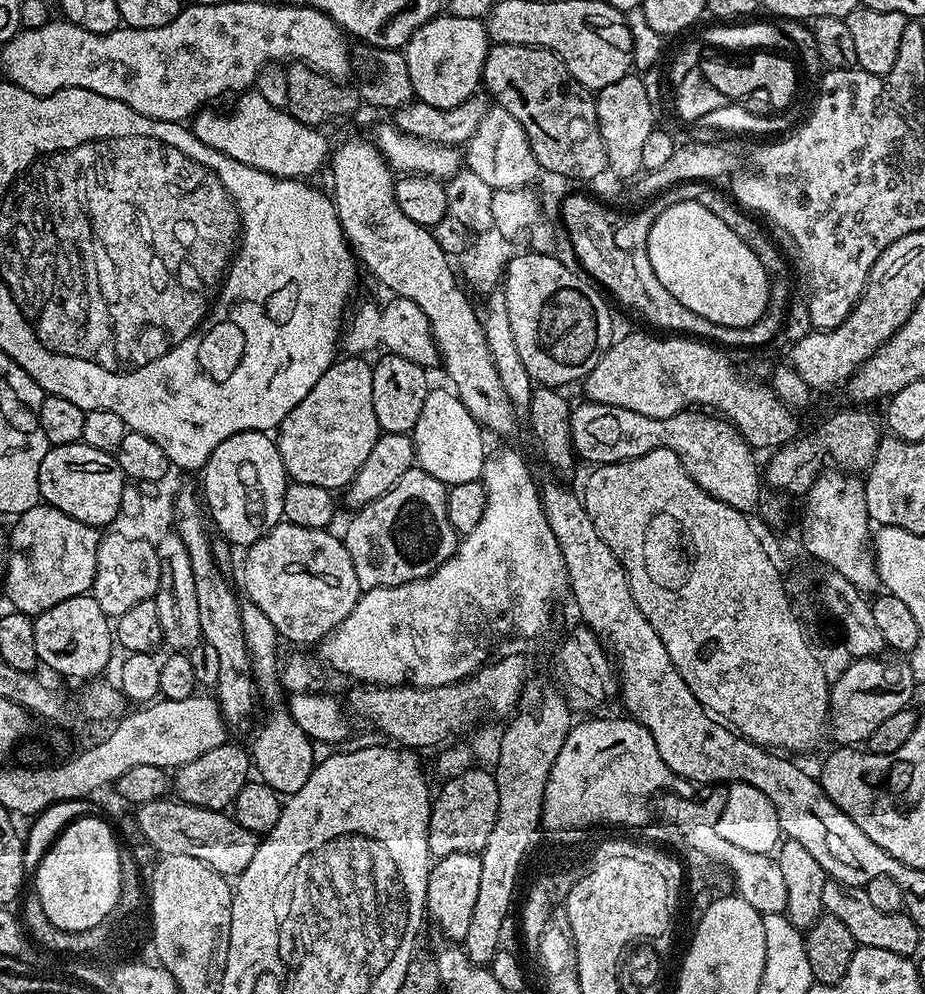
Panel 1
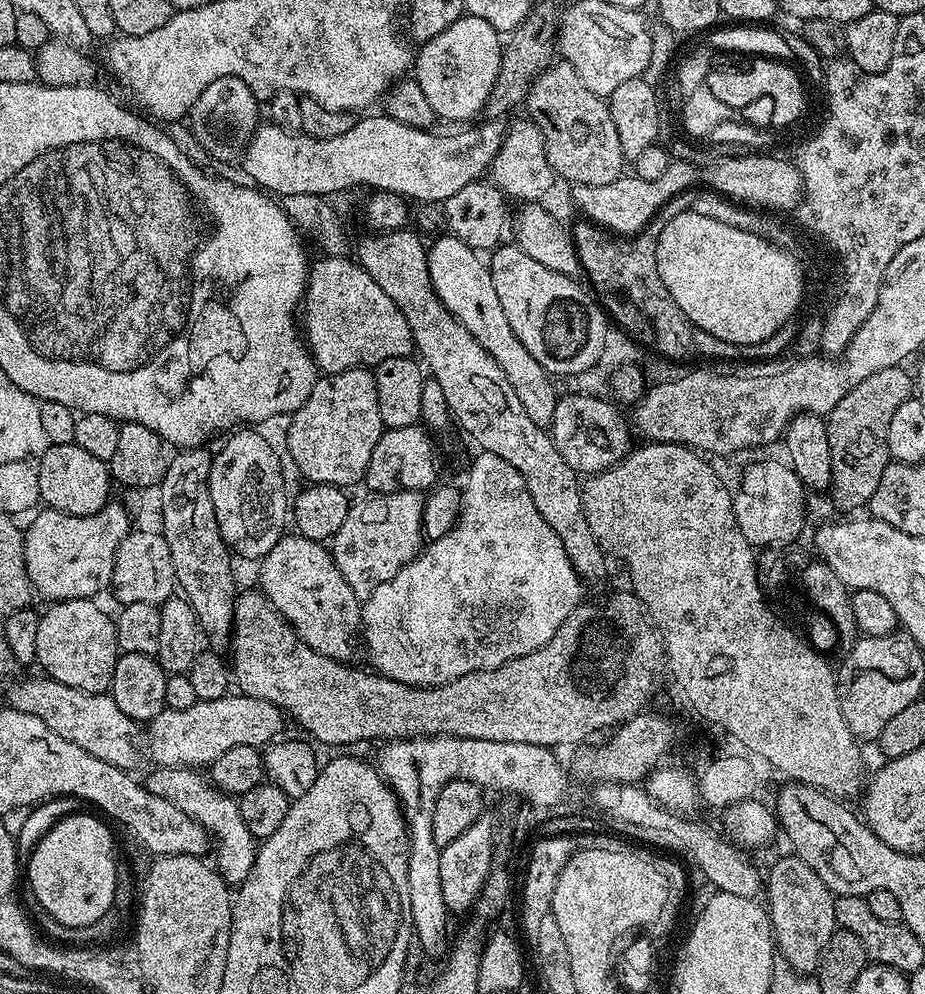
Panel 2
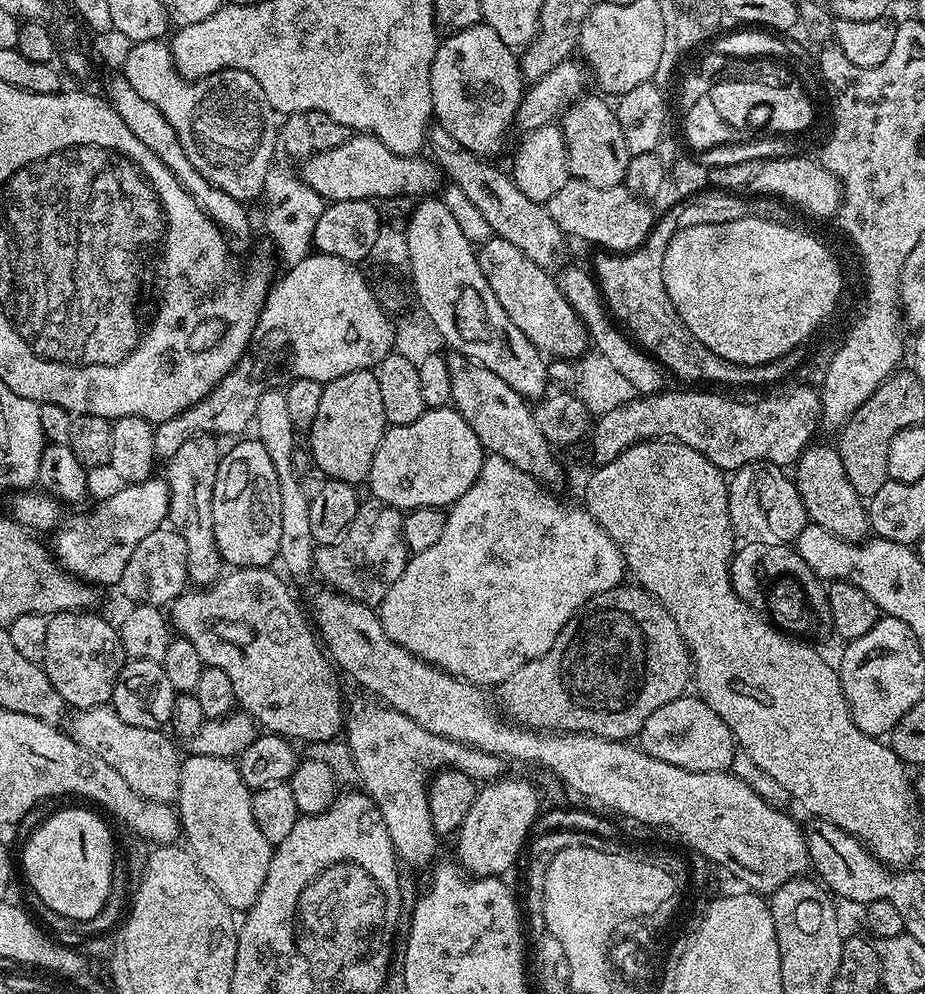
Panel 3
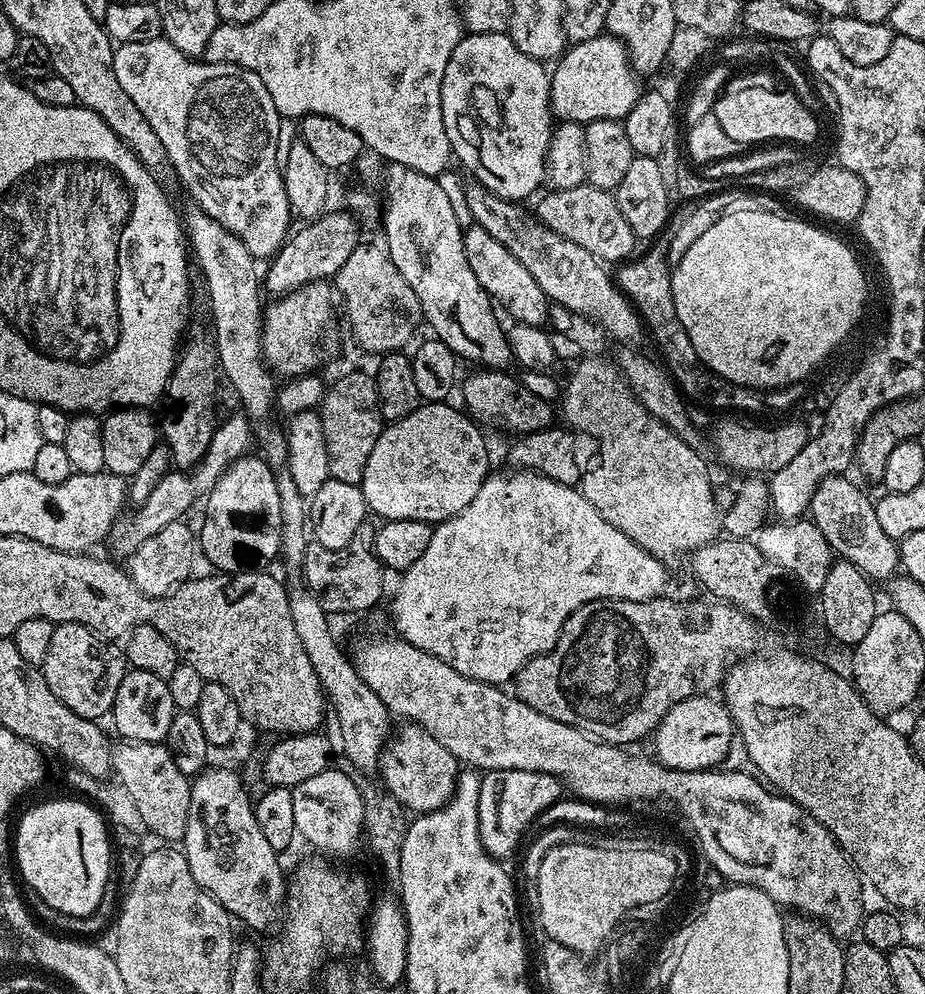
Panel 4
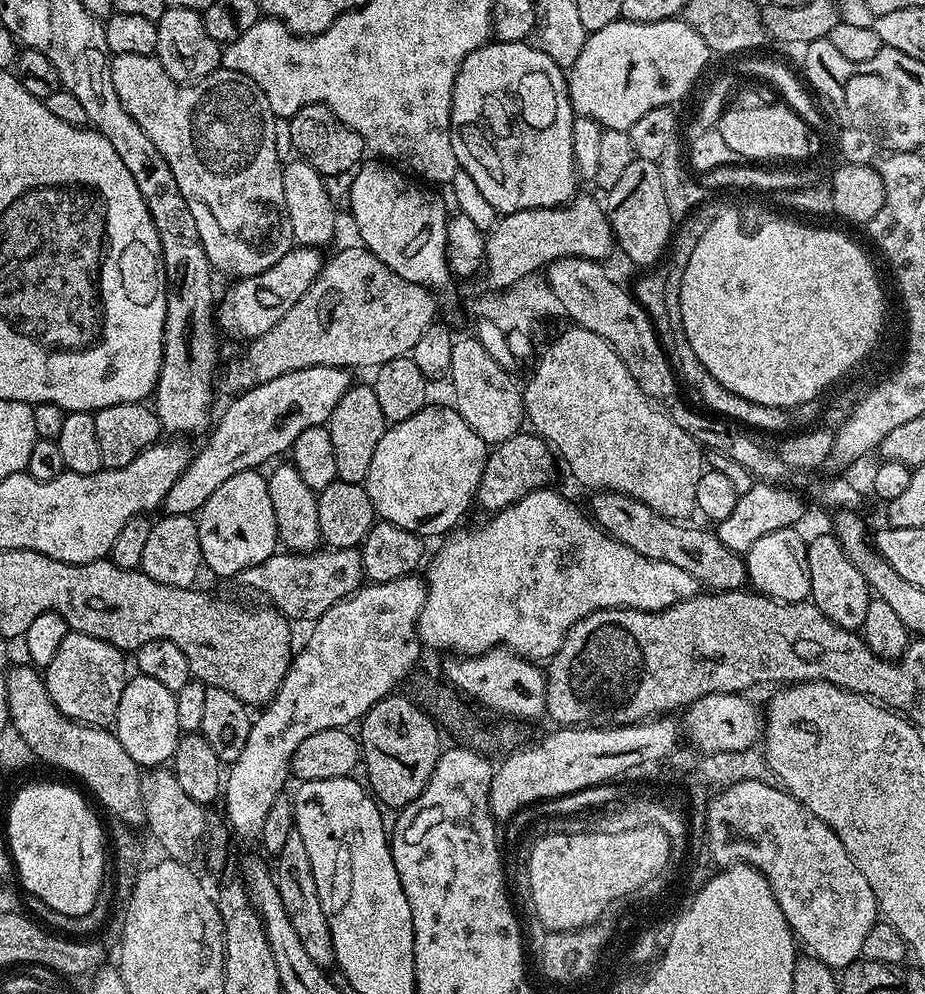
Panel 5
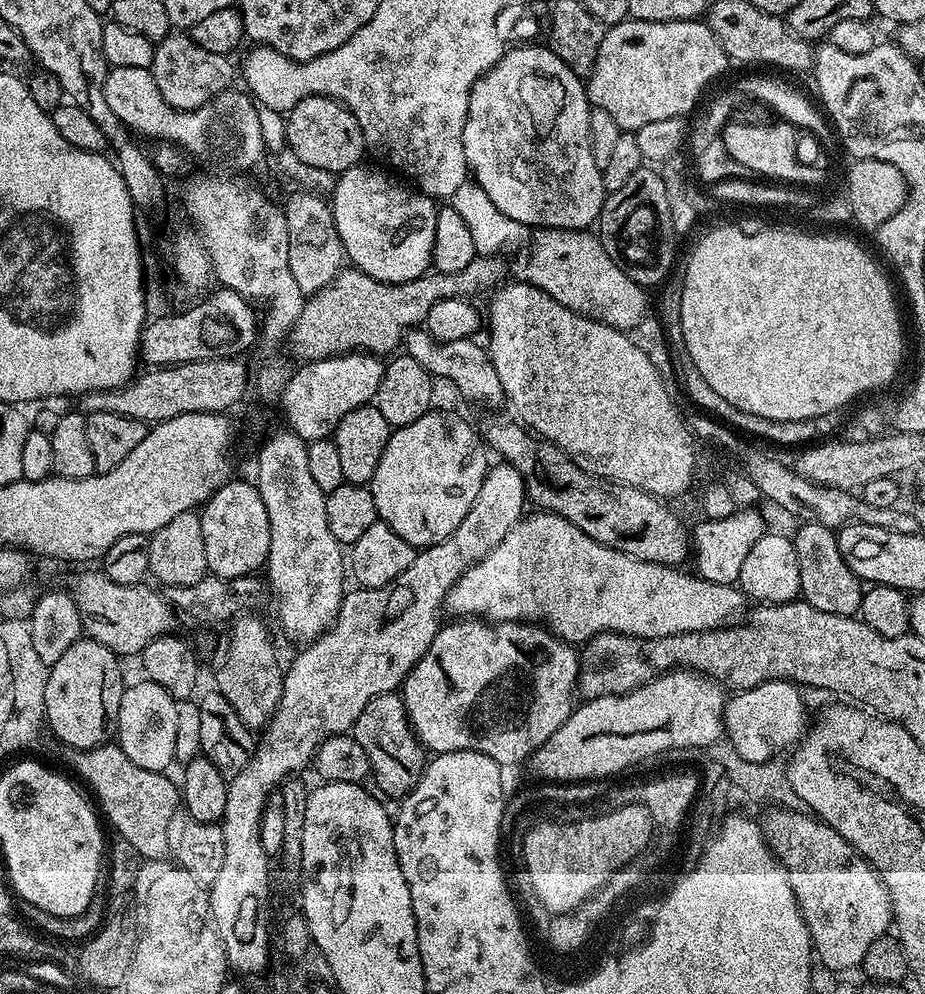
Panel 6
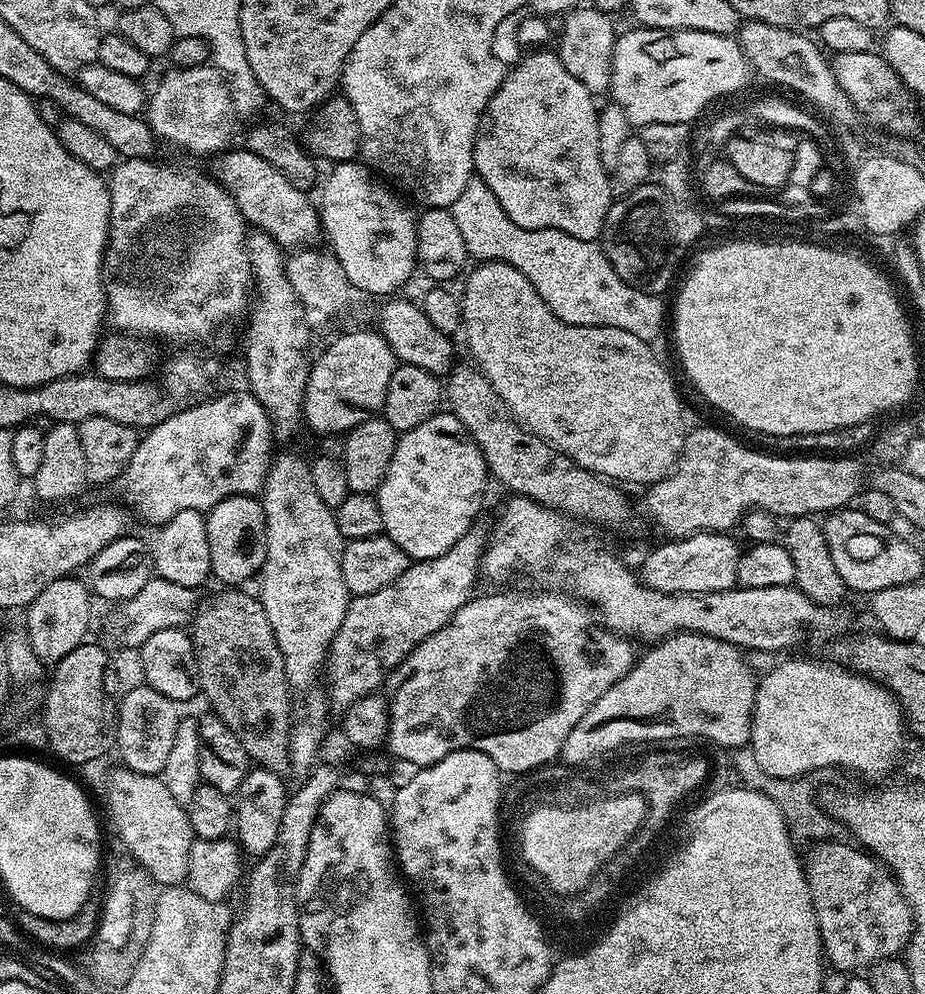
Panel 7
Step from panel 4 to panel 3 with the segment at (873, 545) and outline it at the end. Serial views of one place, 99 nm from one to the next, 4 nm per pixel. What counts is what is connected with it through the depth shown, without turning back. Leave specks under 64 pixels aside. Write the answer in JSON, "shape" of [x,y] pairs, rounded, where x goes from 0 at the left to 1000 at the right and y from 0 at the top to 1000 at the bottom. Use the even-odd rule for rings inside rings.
{"shape":[[[879,445],[869,452],[858,468],[858,484],[863,497],[870,507],[875,524],[892,531],[911,543],[930,545],[939,538],[938,512],[926,493],[919,487],[911,469],[911,461],[897,446]]]}

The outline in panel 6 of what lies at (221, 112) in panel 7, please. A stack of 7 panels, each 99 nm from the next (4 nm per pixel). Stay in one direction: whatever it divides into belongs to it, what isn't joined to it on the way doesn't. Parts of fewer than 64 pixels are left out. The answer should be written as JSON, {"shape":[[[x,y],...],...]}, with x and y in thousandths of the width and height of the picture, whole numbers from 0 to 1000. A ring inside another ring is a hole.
{"shape":[[[183,34],[178,40],[169,44],[169,53],[164,59],[163,74],[175,91],[175,99],[185,109],[195,113],[209,113],[218,108],[239,93],[248,92],[251,80],[251,64],[246,56],[227,54],[218,50],[203,34]],[[195,35],[195,36],[190,36]]]}

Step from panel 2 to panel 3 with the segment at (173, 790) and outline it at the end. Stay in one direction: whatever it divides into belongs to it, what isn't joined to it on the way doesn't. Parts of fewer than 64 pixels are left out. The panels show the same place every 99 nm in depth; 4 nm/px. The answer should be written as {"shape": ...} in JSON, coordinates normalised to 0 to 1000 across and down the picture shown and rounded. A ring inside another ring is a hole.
{"shape":[[[200,760],[195,766],[192,799],[188,812],[195,822],[198,840],[212,845],[212,870],[214,875],[218,875],[223,887],[227,887],[227,891],[236,895],[236,899],[246,908],[248,913],[268,914],[279,903],[288,887],[288,875],[292,875],[296,850],[288,847],[288,843],[283,843],[283,835],[279,835],[279,827],[275,827],[272,797],[262,785],[258,772],[248,763]]]}

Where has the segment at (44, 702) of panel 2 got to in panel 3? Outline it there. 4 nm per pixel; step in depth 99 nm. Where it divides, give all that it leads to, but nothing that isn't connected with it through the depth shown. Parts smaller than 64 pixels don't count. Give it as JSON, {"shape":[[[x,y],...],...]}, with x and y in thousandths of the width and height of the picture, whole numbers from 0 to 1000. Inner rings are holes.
{"shape":[[[117,708],[82,714],[77,719],[78,725],[71,732],[78,744],[84,746],[84,751],[106,759],[110,767],[123,771],[123,775],[136,783],[136,791],[141,791],[141,795],[159,805],[170,805],[172,809],[189,806],[197,761],[190,758],[191,749],[181,735],[141,730],[141,726],[132,726],[132,722],[128,722],[128,718]]]}

